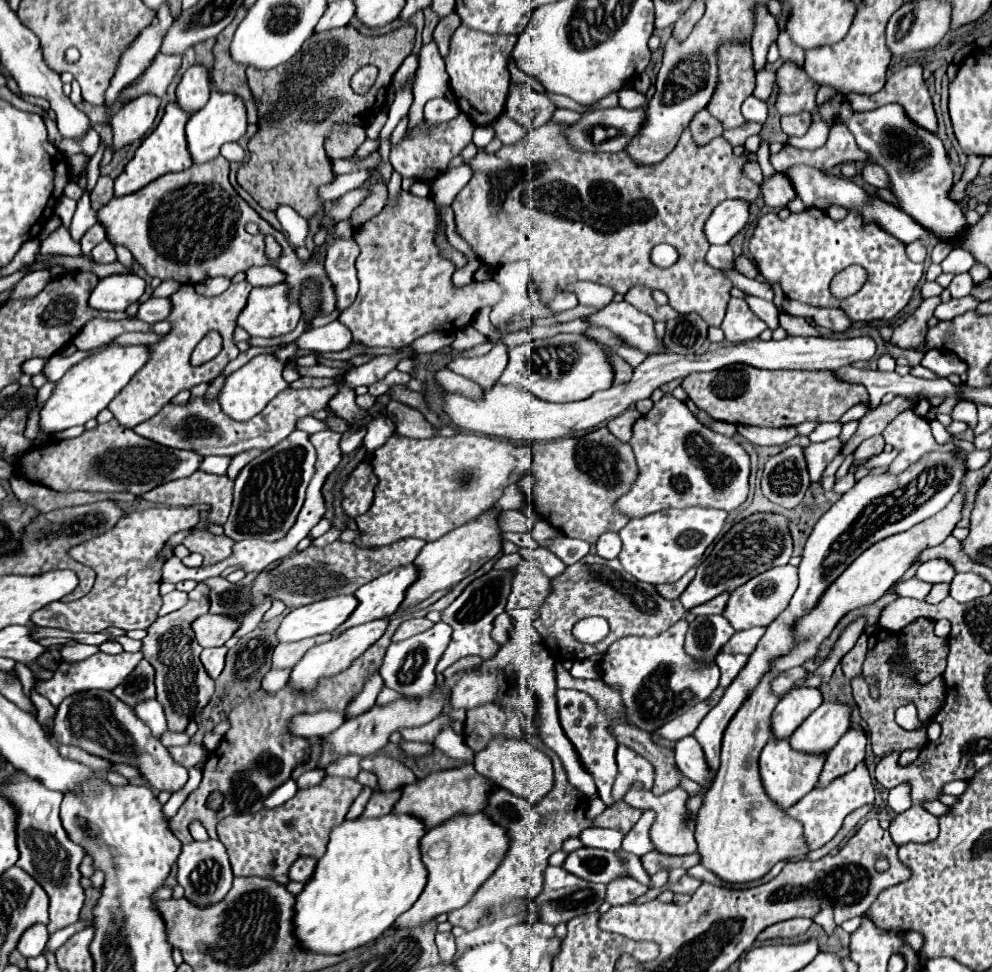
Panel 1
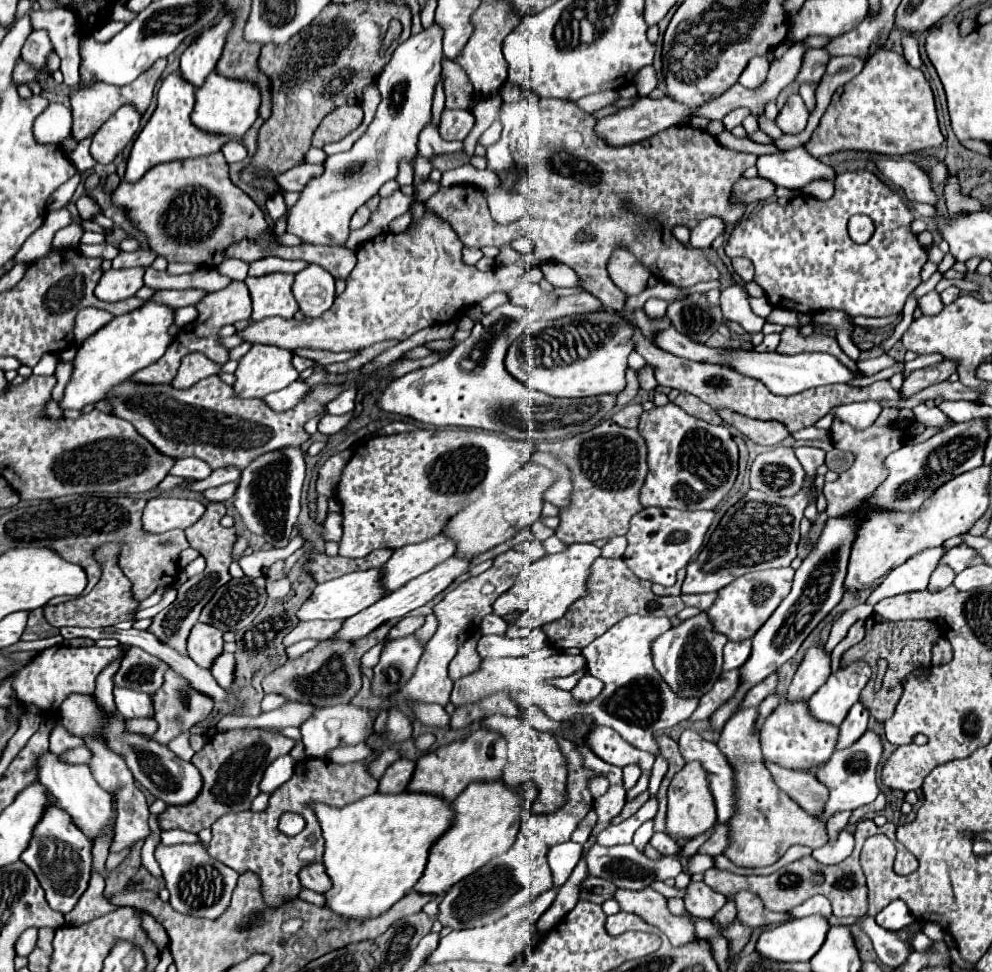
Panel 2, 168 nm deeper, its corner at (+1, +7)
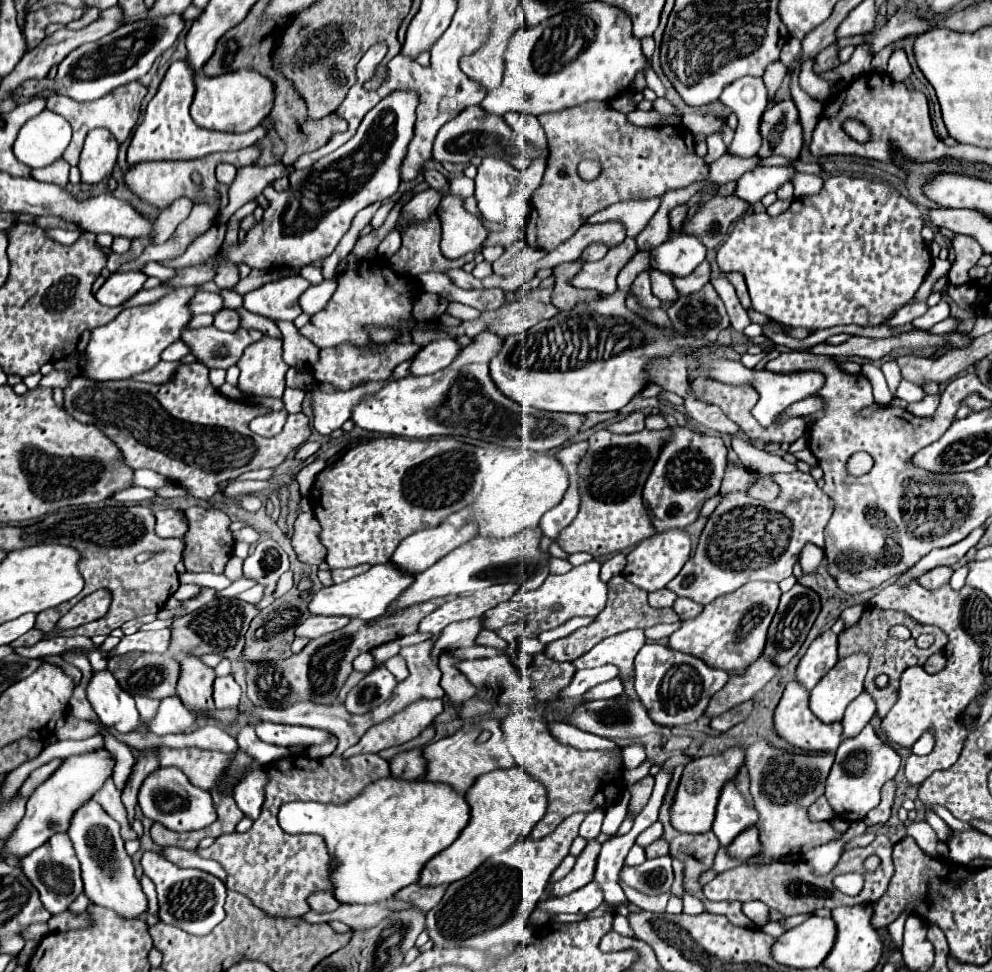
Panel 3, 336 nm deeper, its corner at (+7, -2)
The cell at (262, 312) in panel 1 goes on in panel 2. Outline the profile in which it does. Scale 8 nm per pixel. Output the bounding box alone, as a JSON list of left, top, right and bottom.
[245,273,299,321]

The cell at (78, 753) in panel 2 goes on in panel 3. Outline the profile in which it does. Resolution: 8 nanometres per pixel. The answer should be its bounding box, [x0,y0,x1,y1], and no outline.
[21,758,63,796]

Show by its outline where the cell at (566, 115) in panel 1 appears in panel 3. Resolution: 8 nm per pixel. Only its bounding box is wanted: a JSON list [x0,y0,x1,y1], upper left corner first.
[626,109,663,127]

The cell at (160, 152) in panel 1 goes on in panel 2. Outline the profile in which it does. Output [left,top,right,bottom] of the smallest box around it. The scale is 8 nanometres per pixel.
[125,71,231,181]

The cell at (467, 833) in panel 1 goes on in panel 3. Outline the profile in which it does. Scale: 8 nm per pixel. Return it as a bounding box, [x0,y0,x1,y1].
[419,768,547,886]

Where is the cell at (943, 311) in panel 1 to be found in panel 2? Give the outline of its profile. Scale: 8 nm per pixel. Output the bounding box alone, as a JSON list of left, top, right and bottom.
[919,291,943,315]

